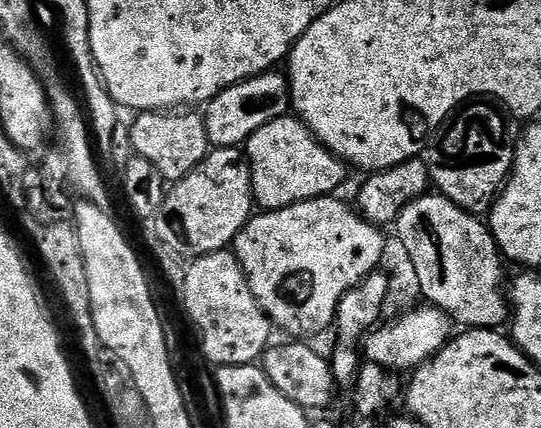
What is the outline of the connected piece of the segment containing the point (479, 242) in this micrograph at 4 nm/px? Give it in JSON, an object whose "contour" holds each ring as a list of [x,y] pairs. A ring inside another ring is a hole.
{"contour":[[[429,192],[420,198],[416,198],[410,204],[406,204],[406,208],[402,208],[402,212],[397,216],[394,229],[396,234],[400,237],[400,242],[404,245],[406,253],[412,257],[412,270],[416,273],[416,282],[420,285],[420,290],[424,293],[423,301],[441,310],[443,314],[448,315],[453,323],[459,324],[464,328],[500,328],[509,321],[510,318],[510,302],[506,297],[506,278],[504,282],[504,266],[506,267],[505,259],[502,257],[500,248],[497,246],[492,231],[488,229],[487,225],[477,215],[466,212],[462,208],[458,208],[452,201],[445,198],[439,192]]]}

